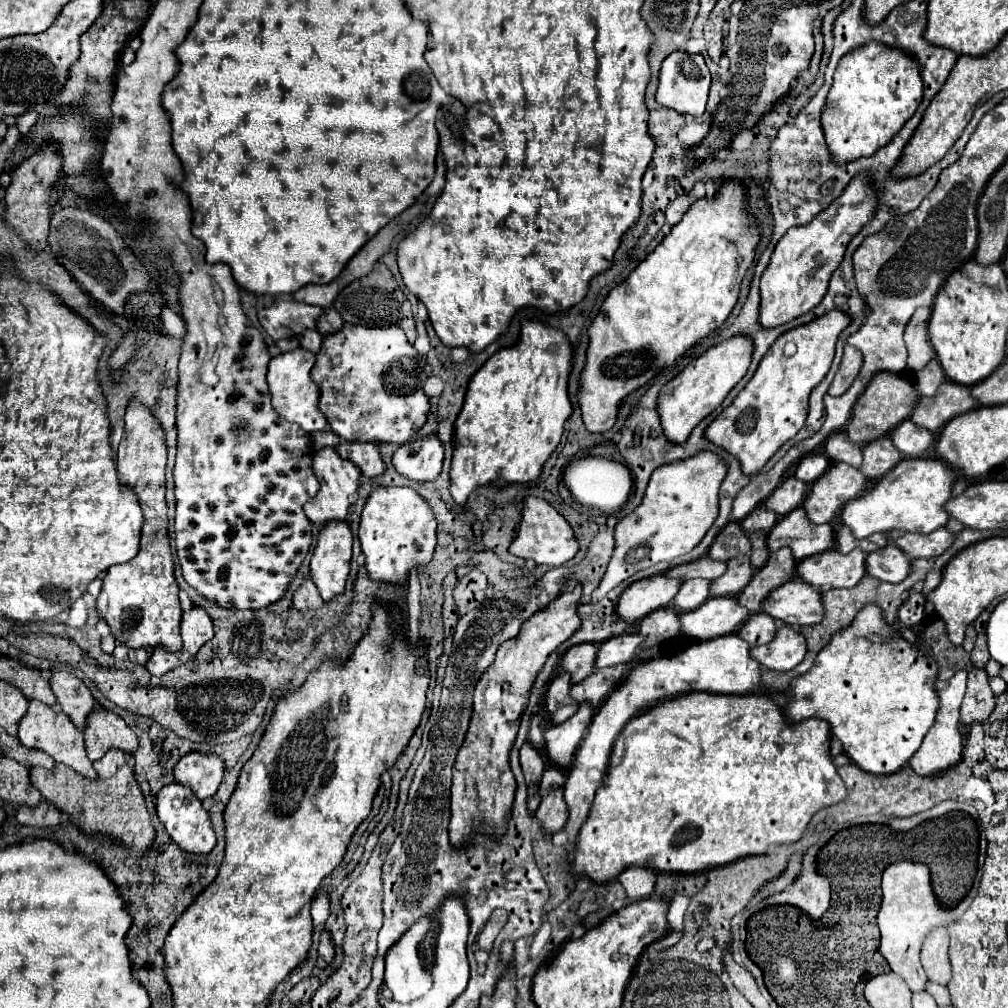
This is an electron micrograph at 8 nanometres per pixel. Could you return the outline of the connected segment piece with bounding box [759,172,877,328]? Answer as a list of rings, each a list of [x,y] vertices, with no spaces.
[[[861,172],[849,182],[847,190],[827,210],[823,210],[817,218],[813,218],[811,224],[791,228],[779,240],[759,284],[761,286],[759,324],[763,328],[775,328],[785,322],[791,322],[807,314],[823,300],[831,272],[839,266],[849,240],[863,228],[867,220],[871,220],[875,206],[877,200],[869,186],[869,176]]]

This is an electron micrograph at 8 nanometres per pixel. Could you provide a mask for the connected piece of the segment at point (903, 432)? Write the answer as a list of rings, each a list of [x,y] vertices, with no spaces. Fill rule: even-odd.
[[[905,420],[891,432],[891,442],[903,456],[915,458],[925,454],[933,446],[935,436],[921,426],[915,426],[911,420]]]

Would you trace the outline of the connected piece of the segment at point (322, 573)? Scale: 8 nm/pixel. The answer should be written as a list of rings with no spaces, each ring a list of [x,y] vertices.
[[[331,520],[319,530],[311,556],[311,580],[317,584],[323,600],[331,600],[345,590],[351,546],[353,536],[345,520]]]

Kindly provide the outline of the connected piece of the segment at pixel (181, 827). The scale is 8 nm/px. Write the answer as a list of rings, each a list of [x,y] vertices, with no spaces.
[[[171,782],[171,784],[163,786],[157,792],[157,816],[163,822],[163,826],[167,828],[169,836],[183,850],[193,852],[193,854],[207,854],[207,852],[213,850],[215,832],[213,832],[213,824],[209,820],[209,812],[203,808],[203,804],[195,796],[195,792],[191,792],[187,786],[181,786],[177,782]]]

